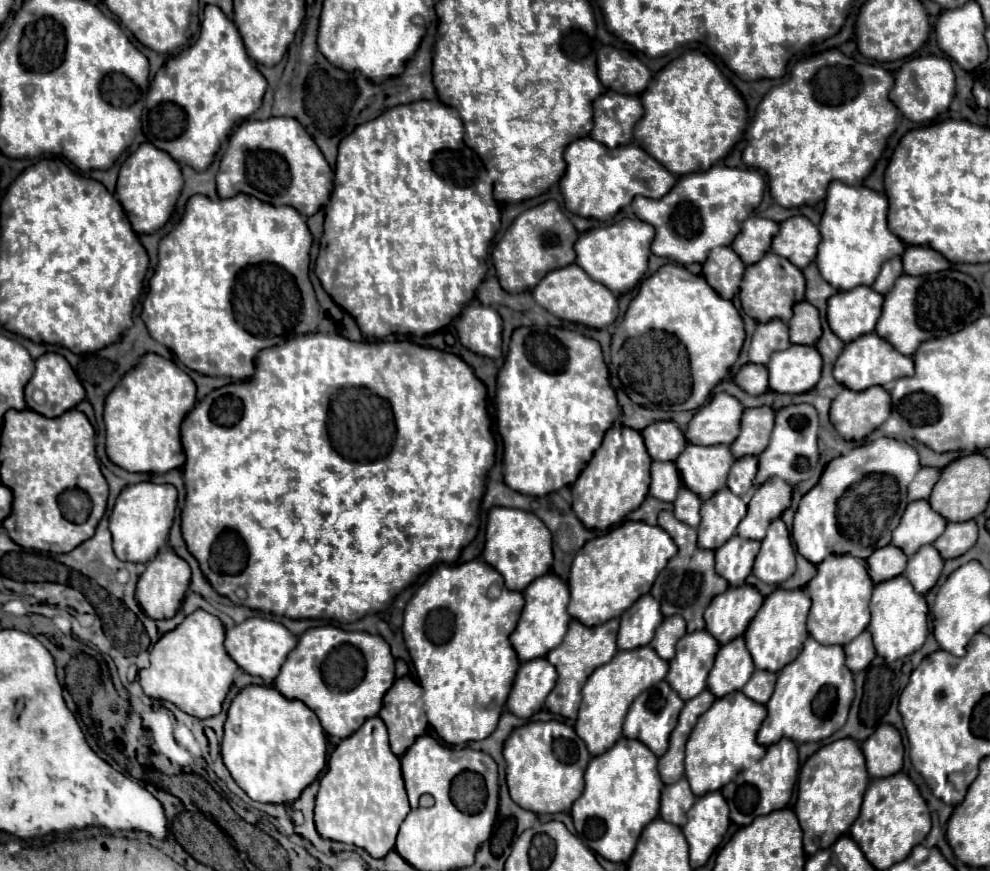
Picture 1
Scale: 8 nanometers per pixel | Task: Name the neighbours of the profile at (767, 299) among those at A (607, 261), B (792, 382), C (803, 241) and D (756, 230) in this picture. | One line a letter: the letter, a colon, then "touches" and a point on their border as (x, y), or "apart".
A: apart
B: apart
C: touches (786, 259)
D: touches (758, 260)

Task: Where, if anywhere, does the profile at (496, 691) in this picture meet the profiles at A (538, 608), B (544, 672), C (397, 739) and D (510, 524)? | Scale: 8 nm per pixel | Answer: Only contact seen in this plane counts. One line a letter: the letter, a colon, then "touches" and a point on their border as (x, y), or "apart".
A: touches (514, 629)
B: touches (511, 687)
C: touches (423, 700)
D: touches (500, 575)

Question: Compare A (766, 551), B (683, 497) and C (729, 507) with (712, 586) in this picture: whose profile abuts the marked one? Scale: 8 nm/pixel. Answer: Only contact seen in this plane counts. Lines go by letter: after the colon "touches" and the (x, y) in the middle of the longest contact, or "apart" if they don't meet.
A: apart
B: touches (682, 521)
C: touches (698, 544)

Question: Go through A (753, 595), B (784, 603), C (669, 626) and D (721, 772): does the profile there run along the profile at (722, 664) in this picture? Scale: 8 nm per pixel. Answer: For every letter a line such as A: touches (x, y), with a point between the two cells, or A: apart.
A: touches (731, 639)
B: touches (749, 653)
C: apart
D: touches (728, 693)

